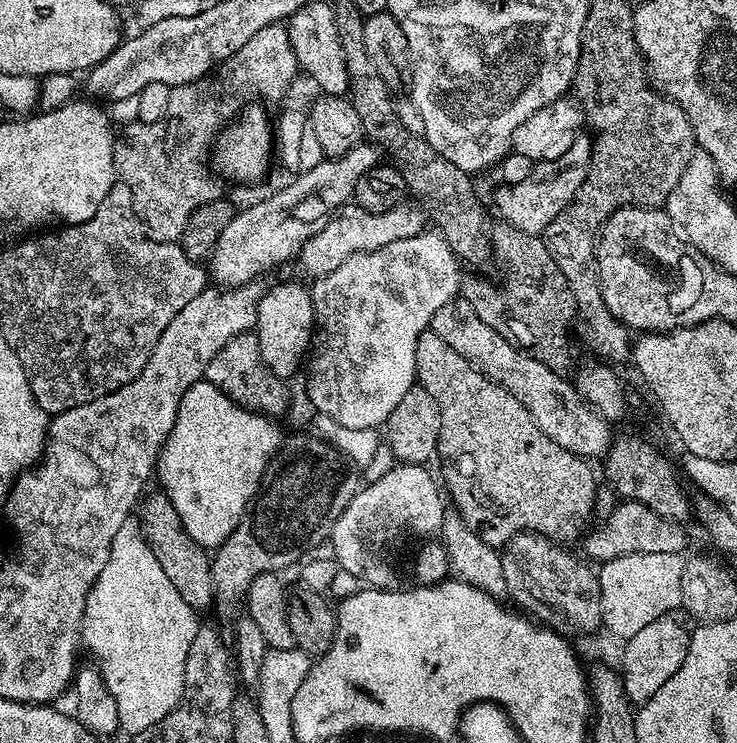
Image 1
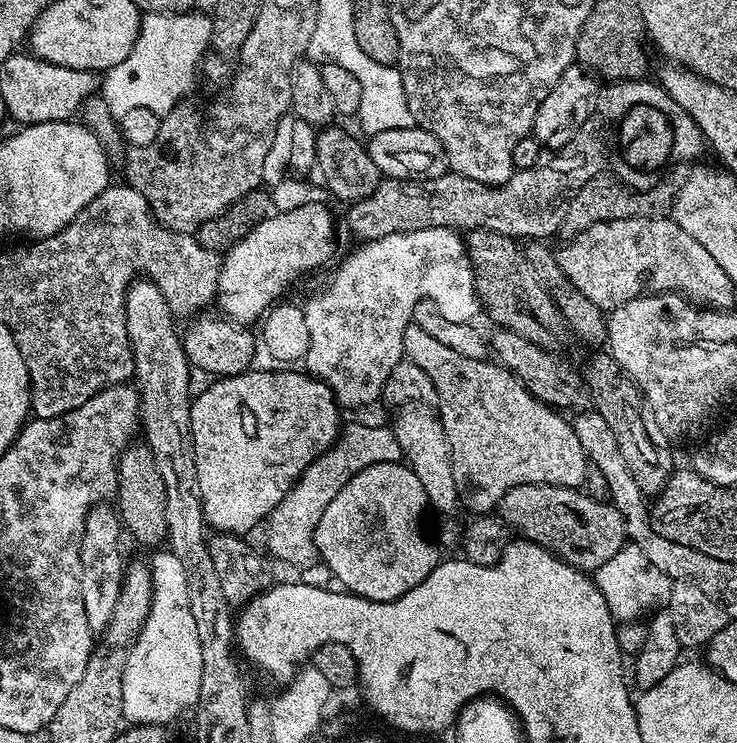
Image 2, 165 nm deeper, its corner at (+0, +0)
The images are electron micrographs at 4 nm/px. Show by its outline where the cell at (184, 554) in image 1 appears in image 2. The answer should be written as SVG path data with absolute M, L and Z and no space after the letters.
M129 443L116 461L118 470L118 482L116 483L117 496L114 504L118 509L118 515L123 531L128 532L140 544L155 549L163 545L168 539L166 530L166 484L162 482L162 474L158 474L158 466L154 466L152 451L147 443Z

